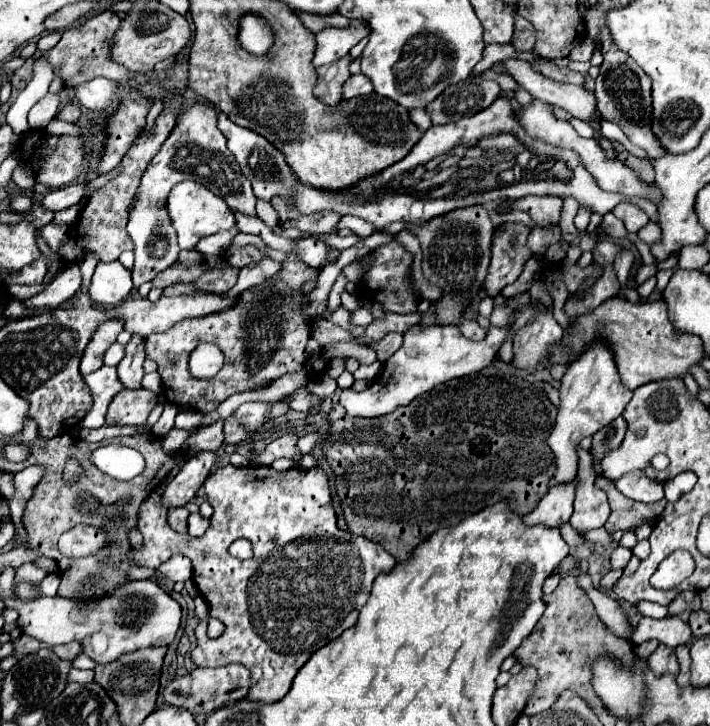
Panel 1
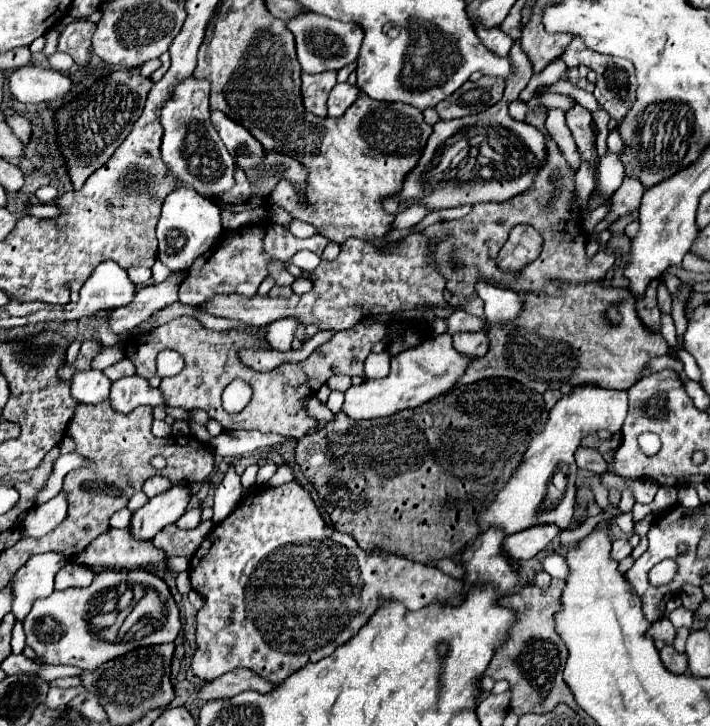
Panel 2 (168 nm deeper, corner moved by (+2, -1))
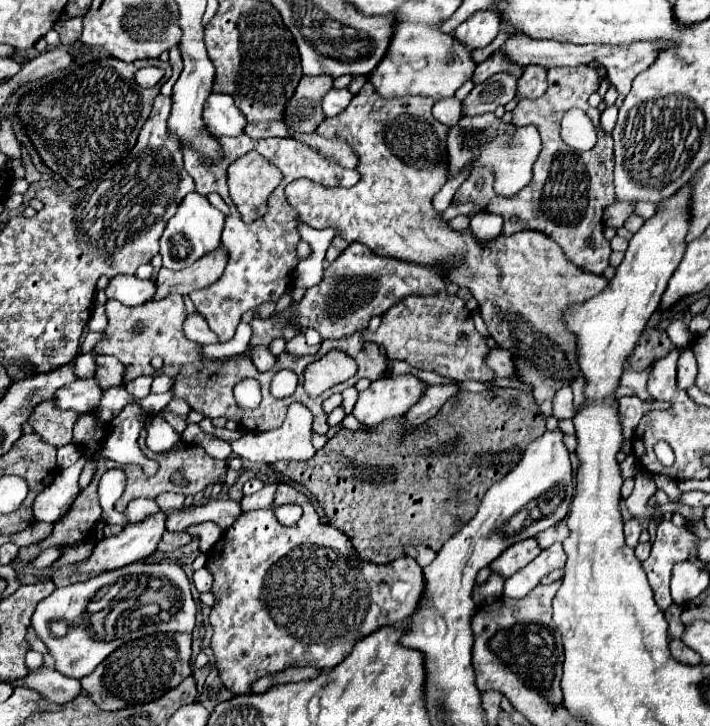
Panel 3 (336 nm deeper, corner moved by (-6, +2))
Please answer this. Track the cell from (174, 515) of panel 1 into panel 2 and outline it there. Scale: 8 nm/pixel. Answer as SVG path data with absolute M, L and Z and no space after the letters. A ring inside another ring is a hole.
M201 522L195 530L181 530L175 524L169 524L165 530L159 530L159 534L155 534L153 544L157 548L163 548L167 556L181 554L191 558L195 550L201 546L203 538L211 532L211 528L213 528L213 522Z

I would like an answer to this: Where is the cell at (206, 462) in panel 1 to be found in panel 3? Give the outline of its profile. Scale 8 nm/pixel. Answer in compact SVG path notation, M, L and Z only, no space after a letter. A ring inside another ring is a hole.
M159 511L159 513L147 517L145 521L137 523L137 525L127 525L119 535L113 535L113 537L97 541L97 545L91 551L91 555L87 559L75 563L75 567L77 567L79 573L97 575L97 573L103 573L103 571L115 571L115 569L121 569L125 565L137 563L137 561L141 561L141 559L145 559L145 557L155 553L157 543L161 541L163 533L165 533L165 515Z

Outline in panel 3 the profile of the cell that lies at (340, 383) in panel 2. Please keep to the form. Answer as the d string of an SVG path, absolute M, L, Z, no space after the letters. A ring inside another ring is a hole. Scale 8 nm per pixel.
M349 387L343 391L343 409L345 409L345 415L349 415L353 411L353 405L357 401L357 389L355 387Z

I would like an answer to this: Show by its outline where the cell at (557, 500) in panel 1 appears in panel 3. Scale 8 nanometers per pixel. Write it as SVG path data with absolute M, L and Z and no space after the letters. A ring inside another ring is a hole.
M525 539L525 541L519 541L515 545L511 545L509 549L505 549L503 555L499 555L489 565L489 569L497 571L501 577L507 579L513 573L517 573L519 569L523 569L529 561L533 561L539 553L541 553L541 549L539 549L537 541L535 539Z

